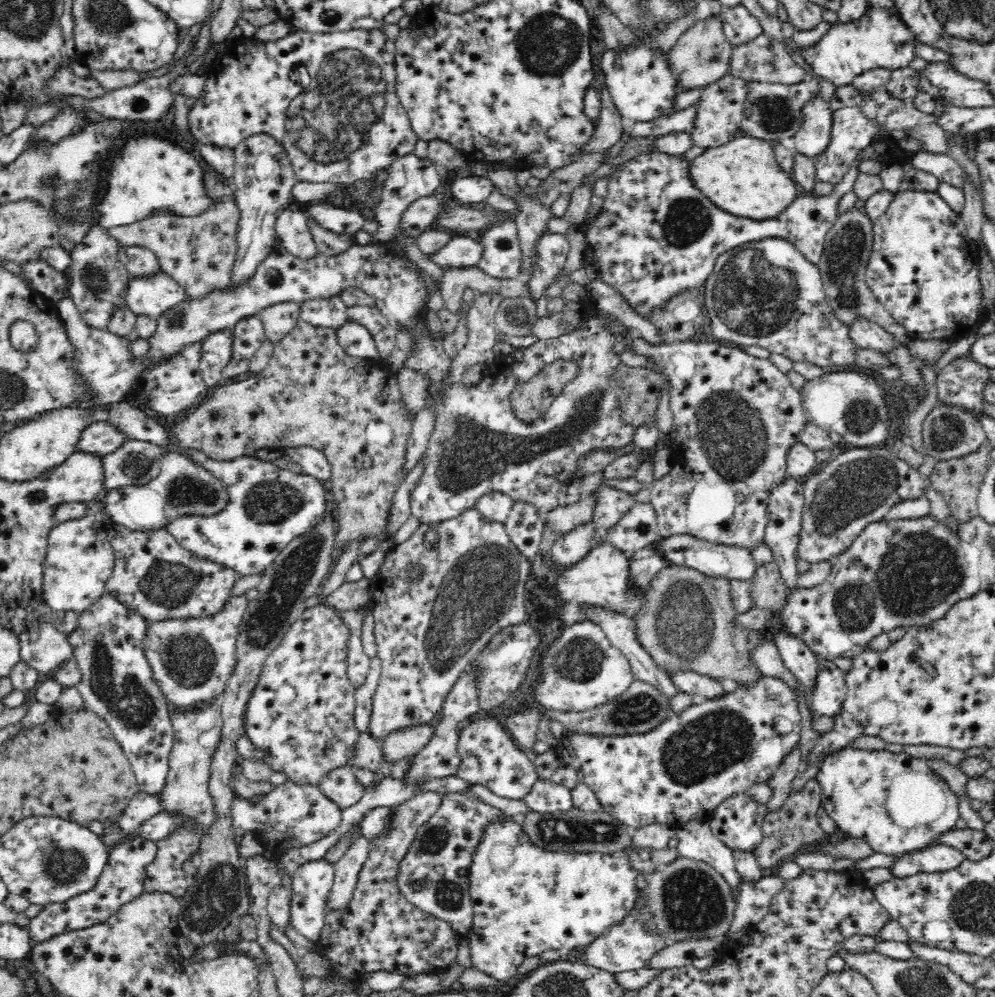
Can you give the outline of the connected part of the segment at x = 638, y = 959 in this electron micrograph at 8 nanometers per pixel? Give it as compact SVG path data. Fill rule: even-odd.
M635 906L620 924L612 925L604 935L600 935L592 944L577 949L582 963L614 975L643 968L645 963L655 956L656 952L666 946L660 935L652 935L652 933L644 931L644 922L646 922L646 909L636 909Z

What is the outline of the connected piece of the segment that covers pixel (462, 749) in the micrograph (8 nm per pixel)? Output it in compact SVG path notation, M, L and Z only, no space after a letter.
M486 714L474 716L458 735L456 753L460 757L460 766L456 768L456 777L466 781L468 786L484 786L510 800L520 800L530 792L538 779L533 756L515 744L505 725L496 717Z

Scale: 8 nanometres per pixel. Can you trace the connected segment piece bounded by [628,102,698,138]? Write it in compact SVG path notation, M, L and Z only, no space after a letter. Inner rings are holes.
M698 102L681 111L670 112L669 115L660 116L649 122L637 122L628 133L631 138L645 136L663 137L670 132L692 133L696 130L696 116L698 114Z

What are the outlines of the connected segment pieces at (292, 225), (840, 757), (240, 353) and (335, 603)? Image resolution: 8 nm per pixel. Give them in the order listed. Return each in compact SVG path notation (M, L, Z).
M286 207L279 211L275 234L281 238L280 246L297 258L309 260L319 253L308 226L308 217L302 211L292 211Z
M845 748L842 749L841 751L838 751L836 753L833 753L831 755L828 755L822 762L819 772L816 777L817 781L821 784L821 802L823 802L823 807L825 808L825 811L828 813L828 816L834 820L837 828L840 828L842 832L846 832L846 834L849 834L849 836L856 836L856 838L862 838L862 840L866 841L870 847L872 847L872 850L875 853L882 853L884 855L906 855L906 854L912 854L918 850L924 850L925 848L930 848L932 845L936 845L938 843L942 842L937 842L939 839L939 836L942 833L948 833L948 832L953 832L954 829L956 829L956 822L960 820L961 816L959 813L959 795L957 795L955 792L952 792L952 789L949 787L949 784L938 774L936 774L927 764L926 764L926 759L919 759L919 758L914 758L907 753L892 753L892 752L886 752L884 750L874 750L874 751L868 751L868 750L854 750L854 748Z
M257 315L245 318L233 326L232 358L224 367L223 378L229 379L248 372L248 362L266 341L262 321Z
M369 579L358 582L346 581L338 586L325 600L329 606L334 607L339 613L345 610L357 611L365 603L370 604L371 590Z

